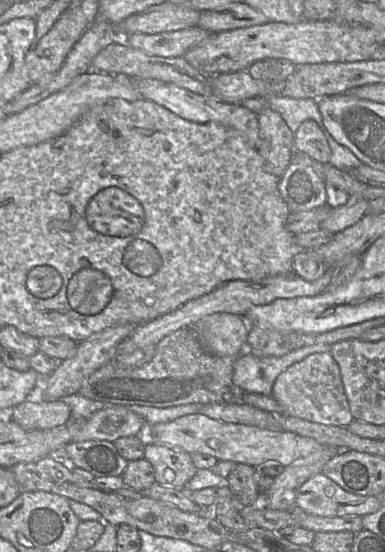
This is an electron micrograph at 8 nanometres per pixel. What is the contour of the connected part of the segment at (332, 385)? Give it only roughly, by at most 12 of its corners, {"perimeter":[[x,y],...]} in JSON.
{"perimeter":[[331,352],[276,378],[285,415],[346,428],[354,420]]}

